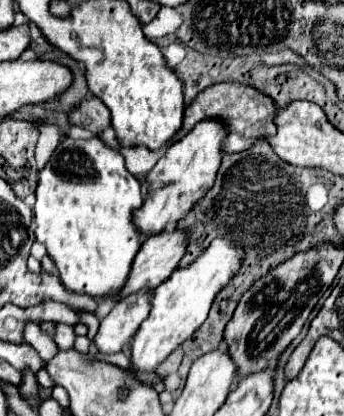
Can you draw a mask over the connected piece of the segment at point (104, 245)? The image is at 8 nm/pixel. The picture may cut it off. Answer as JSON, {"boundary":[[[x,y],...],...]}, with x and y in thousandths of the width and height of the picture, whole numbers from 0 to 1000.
{"boundary":[[[189,329],[131,406],[113,416],[108,488],[102,488],[102,570],[131,589],[137,613],[154,623],[172,671],[195,700],[247,704],[270,719],[340,719],[369,680],[387,623],[410,599],[416,565],[387,536],[387,507],[416,488],[404,435],[363,406],[358,377],[299,349],[282,329],[206,334]]]}

